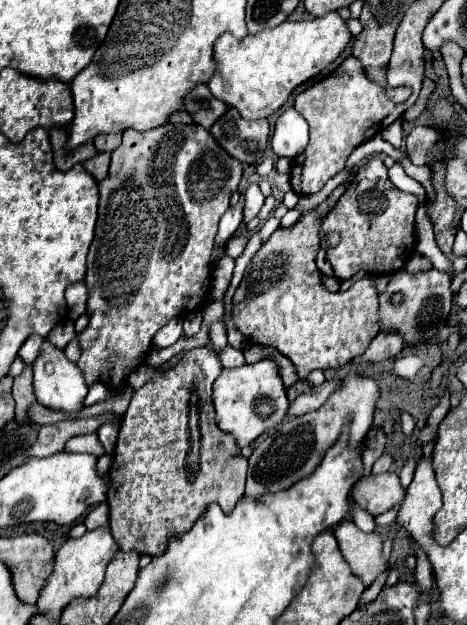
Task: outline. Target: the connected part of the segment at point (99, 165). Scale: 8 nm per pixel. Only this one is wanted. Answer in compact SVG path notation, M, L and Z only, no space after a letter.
M102 152L102 154L96 154L94 158L86 160L86 164L82 164L86 168L88 174L92 174L96 178L96 182L102 182L106 176L108 176L108 166L110 166L110 154L108 152Z

